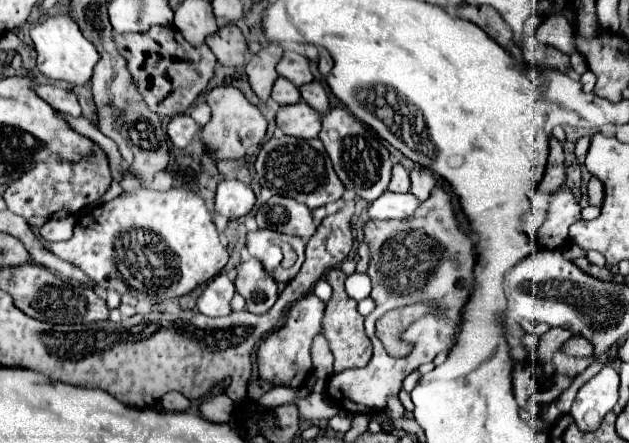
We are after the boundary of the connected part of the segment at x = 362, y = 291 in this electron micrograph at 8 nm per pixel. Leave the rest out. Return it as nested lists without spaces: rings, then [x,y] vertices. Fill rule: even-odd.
[[[353,273],[351,277],[345,279],[345,291],[349,293],[349,297],[365,299],[369,295],[369,291],[371,291],[369,277],[367,275],[361,275],[361,273]]]

